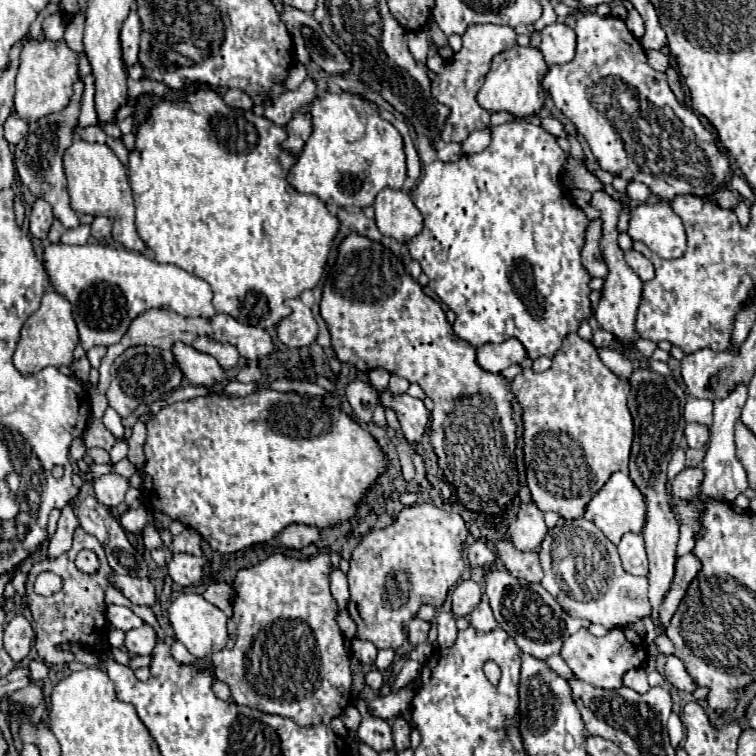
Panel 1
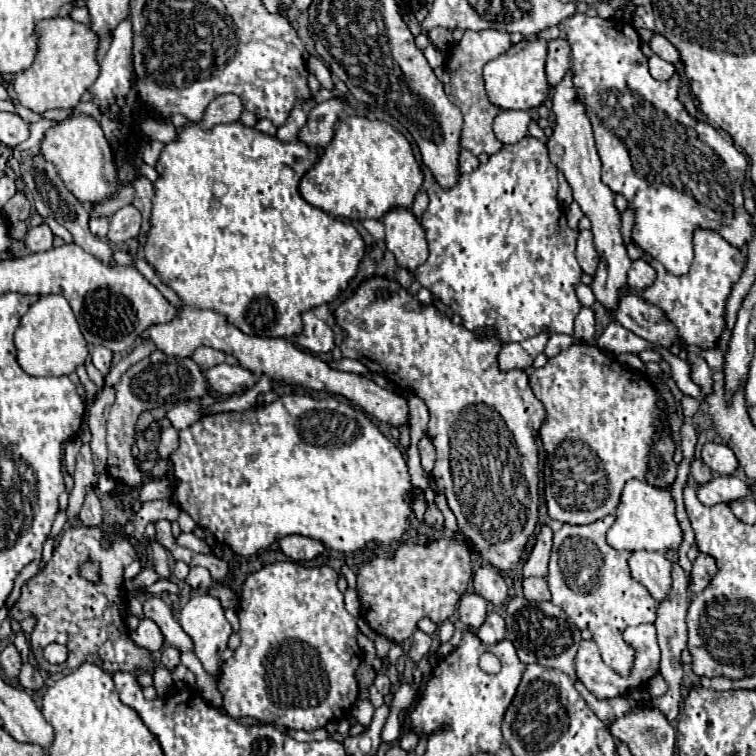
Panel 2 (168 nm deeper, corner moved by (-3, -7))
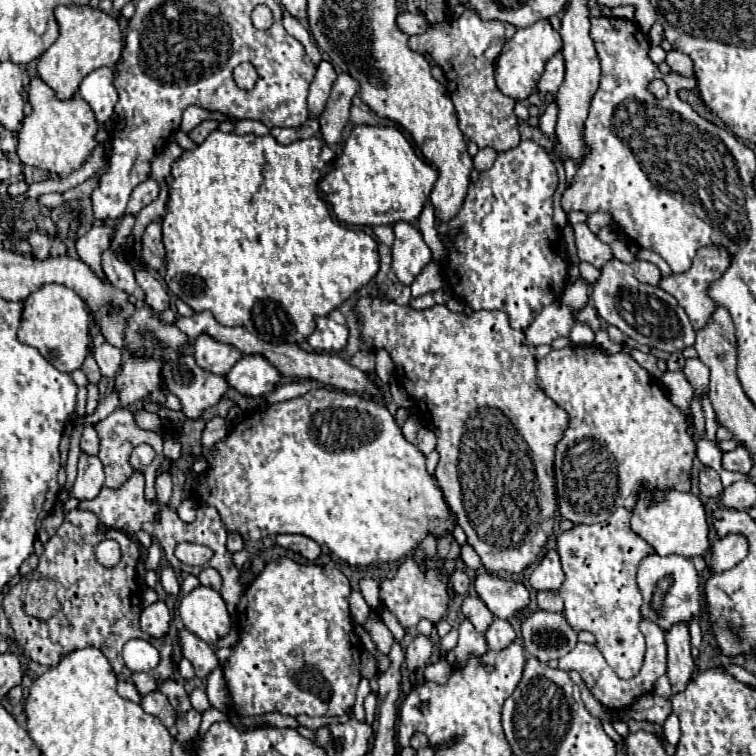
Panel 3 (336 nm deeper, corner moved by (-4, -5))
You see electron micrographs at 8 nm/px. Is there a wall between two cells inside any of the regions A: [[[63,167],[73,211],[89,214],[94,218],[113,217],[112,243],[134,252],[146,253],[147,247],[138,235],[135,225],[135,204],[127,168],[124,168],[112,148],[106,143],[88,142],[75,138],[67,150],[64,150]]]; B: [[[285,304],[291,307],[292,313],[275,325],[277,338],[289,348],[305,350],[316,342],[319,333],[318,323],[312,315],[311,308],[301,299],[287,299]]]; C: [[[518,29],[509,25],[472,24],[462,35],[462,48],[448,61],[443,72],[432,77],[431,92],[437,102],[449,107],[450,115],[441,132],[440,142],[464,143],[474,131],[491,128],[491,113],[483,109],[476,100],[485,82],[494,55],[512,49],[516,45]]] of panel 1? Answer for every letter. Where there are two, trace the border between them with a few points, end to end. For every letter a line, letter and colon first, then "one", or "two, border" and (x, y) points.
A: one
B: one
C: one

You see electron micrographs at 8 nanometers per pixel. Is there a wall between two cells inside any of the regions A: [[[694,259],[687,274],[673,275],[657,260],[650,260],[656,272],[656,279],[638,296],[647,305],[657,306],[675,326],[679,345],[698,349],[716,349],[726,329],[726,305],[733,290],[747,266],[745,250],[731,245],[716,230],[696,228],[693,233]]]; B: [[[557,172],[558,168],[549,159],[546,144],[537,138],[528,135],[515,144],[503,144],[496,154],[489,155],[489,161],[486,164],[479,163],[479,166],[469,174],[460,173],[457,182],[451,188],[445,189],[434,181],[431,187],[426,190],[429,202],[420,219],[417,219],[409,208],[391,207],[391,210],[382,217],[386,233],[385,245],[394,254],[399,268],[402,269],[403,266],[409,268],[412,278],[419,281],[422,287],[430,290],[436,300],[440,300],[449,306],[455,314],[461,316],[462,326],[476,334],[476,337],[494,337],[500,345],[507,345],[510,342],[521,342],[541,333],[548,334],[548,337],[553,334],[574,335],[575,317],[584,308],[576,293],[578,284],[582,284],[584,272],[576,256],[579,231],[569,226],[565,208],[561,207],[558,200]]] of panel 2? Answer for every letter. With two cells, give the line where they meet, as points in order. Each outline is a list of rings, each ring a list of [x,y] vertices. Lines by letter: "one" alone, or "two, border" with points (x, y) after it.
A: one
B: two, border (420, 219), (420, 225), (424, 229), (426, 237), (428, 254), (425, 261), (412, 273)

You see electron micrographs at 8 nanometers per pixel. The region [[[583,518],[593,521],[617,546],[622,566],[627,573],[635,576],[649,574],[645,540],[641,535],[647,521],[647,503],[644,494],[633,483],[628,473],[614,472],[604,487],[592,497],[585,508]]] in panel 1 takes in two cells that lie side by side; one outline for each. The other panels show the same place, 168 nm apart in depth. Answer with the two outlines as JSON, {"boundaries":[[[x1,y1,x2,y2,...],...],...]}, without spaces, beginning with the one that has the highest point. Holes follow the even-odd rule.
{"boundaries":[[[614,472,604,487,592,497,584,516,593,521,612,543,618,546,625,533,641,534,647,521,647,503,644,494,633,483,628,473]],[[632,532,625,533,617,548,622,566,627,573,635,576,649,574,649,561,643,535]]]}

